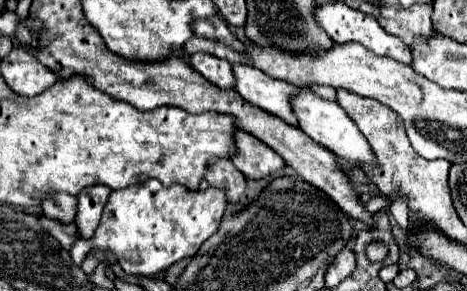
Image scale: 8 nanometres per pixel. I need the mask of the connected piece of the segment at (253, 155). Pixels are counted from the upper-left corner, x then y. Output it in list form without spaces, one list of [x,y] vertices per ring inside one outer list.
[[[234,130],[234,152],[230,154],[230,160],[246,178],[252,180],[272,176],[284,168],[284,160],[270,150],[270,146],[242,130]]]

